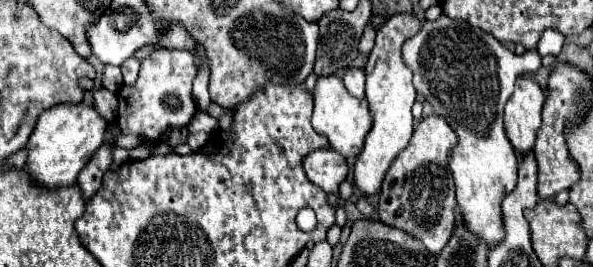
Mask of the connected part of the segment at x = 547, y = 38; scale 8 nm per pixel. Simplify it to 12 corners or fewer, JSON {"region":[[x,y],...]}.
{"region":[[546,29],[538,41],[538,53],[558,57],[564,35]]}

